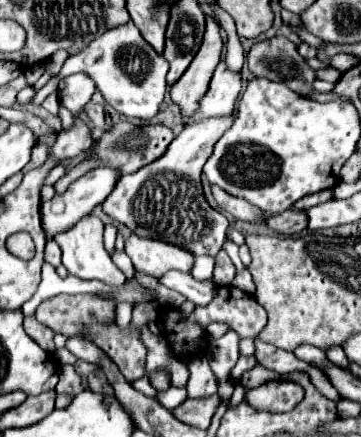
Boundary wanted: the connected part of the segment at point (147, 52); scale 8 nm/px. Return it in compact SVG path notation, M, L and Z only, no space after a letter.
M132 21L108 29L102 37L94 39L84 51L80 51L74 57L68 57L56 83L47 83L43 86L30 103L41 105L47 96L57 91L62 77L72 75L76 71L88 73L94 79L98 91L104 95L104 99L118 113L126 117L134 117L134 119L144 119L144 121L152 119L158 113L160 103L166 93L168 63L164 61L162 55L158 55L154 49L148 47L148 43L140 37L140 31L136 29Z

